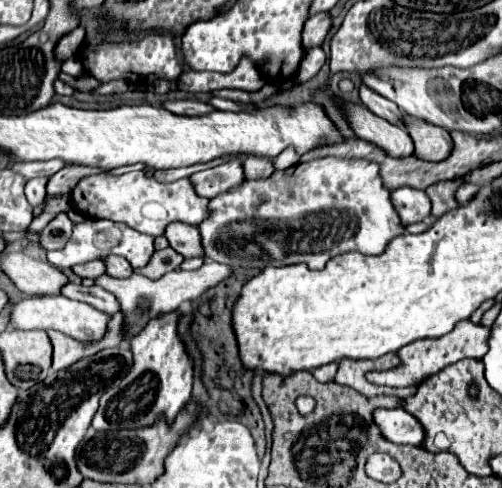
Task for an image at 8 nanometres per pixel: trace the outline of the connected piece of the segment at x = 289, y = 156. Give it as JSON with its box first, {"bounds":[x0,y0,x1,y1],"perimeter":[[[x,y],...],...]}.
{"bounds":[270,149,300,169],"perimeter":[[[288,149],[288,151],[282,151],[276,159],[270,159],[270,161],[272,161],[272,165],[276,169],[288,169],[288,167],[292,167],[292,165],[296,165],[300,161],[300,155],[296,155],[296,151]]]}

